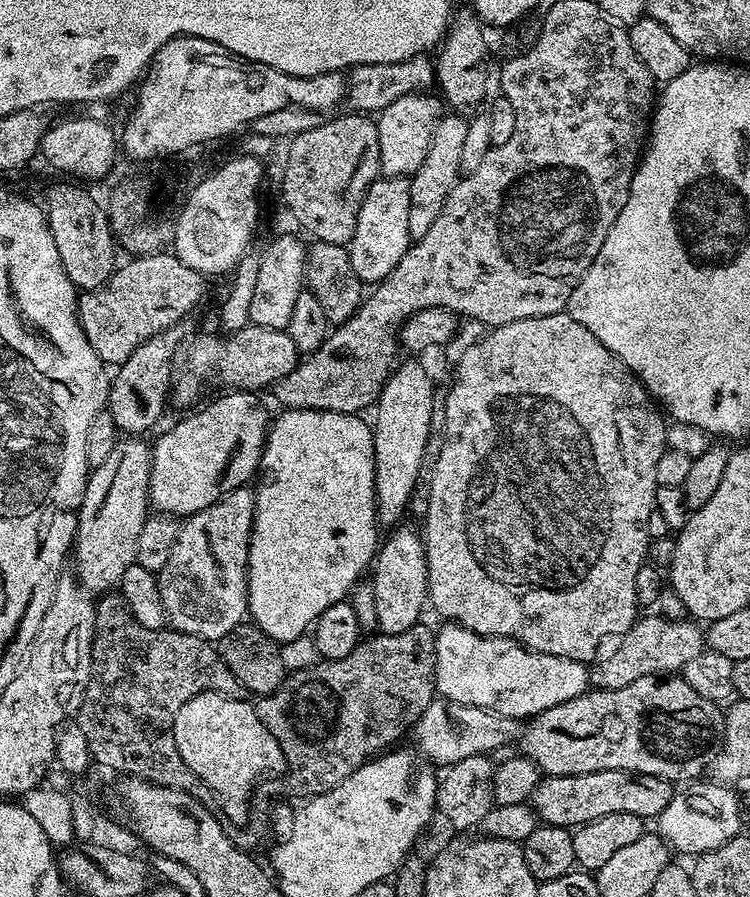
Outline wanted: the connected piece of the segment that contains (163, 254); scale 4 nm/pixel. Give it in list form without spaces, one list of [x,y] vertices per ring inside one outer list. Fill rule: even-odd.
[[[168,250],[152,252],[148,255],[133,255],[121,263],[112,276],[102,286],[81,291],[78,296],[78,315],[80,328],[86,334],[90,346],[94,346],[100,359],[108,366],[119,366],[130,358],[130,354],[142,342],[154,334],[175,328],[183,316],[188,316],[204,300],[209,281],[198,270],[186,266]]]

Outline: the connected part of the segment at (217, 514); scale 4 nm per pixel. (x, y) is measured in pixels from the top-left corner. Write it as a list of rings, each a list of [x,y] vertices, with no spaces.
[[[245,486],[235,488],[233,492],[222,497],[216,504],[206,506],[206,510],[194,513],[194,515],[187,517],[187,519],[180,524],[180,533],[174,542],[174,550],[170,550],[170,558],[166,558],[166,566],[162,566],[162,570],[158,573],[162,604],[168,615],[168,624],[171,625],[175,631],[185,632],[191,636],[201,636],[204,640],[219,642],[223,636],[230,634],[230,630],[234,630],[234,626],[245,623],[246,617],[248,616],[248,543],[252,537],[252,523],[254,522],[255,513],[256,493],[251,487]]]

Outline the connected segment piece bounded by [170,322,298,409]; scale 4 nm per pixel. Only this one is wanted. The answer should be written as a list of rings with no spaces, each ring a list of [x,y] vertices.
[[[249,322],[239,332],[217,335],[193,338],[184,360],[184,373],[181,376],[179,373],[172,381],[170,400],[173,405],[181,404],[191,409],[197,403],[195,400],[199,398],[207,376],[216,376],[218,383],[228,384],[224,386],[232,390],[261,390],[267,384],[274,386],[296,369],[298,353],[290,334],[283,328],[267,328]]]

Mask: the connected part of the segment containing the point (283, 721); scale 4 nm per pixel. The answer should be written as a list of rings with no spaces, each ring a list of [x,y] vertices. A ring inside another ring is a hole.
[[[421,622],[402,634],[385,636],[372,634],[361,639],[360,644],[346,658],[320,660],[306,669],[293,671],[271,696],[255,701],[256,712],[266,730],[274,734],[282,746],[287,767],[309,788],[309,793],[329,792],[352,772],[367,764],[377,754],[383,753],[400,735],[420,719],[437,695],[436,690],[436,632]]]

